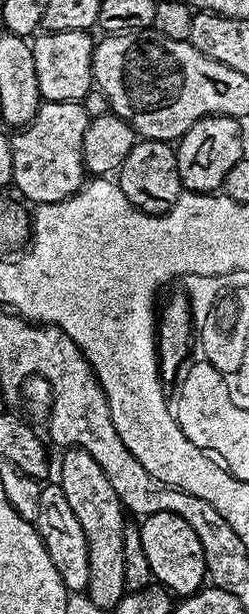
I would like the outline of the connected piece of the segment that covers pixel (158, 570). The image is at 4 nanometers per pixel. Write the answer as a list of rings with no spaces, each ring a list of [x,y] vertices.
[[[161,512],[145,517],[140,524],[140,542],[144,542],[144,554],[148,558],[148,566],[152,566],[154,580],[170,589],[175,597],[193,596],[207,583],[204,546],[200,546],[196,530],[192,530],[180,514]]]

